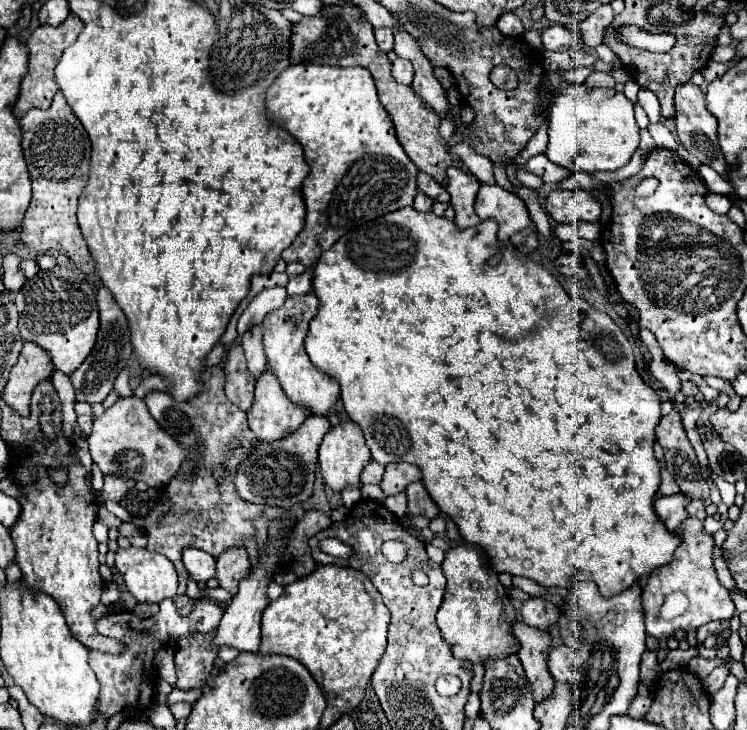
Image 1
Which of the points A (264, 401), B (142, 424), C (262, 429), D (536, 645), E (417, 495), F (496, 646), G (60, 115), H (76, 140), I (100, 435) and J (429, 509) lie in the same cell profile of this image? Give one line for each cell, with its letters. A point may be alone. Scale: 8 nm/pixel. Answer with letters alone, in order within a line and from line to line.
A C
B I
D
E J
F
G H

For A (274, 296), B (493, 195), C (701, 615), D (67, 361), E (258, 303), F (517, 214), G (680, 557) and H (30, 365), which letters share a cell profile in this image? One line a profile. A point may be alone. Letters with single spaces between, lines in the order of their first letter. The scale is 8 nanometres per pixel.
A E
B F
C G
D
H

